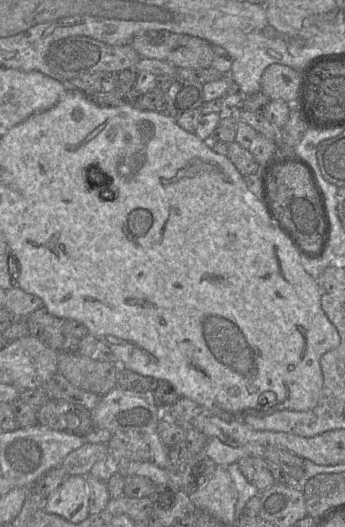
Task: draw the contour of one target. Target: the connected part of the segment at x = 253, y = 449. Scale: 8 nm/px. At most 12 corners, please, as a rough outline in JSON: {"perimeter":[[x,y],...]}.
{"perimeter":[[208,438],[203,452],[217,466],[250,456],[264,458],[266,446],[233,447]]}

